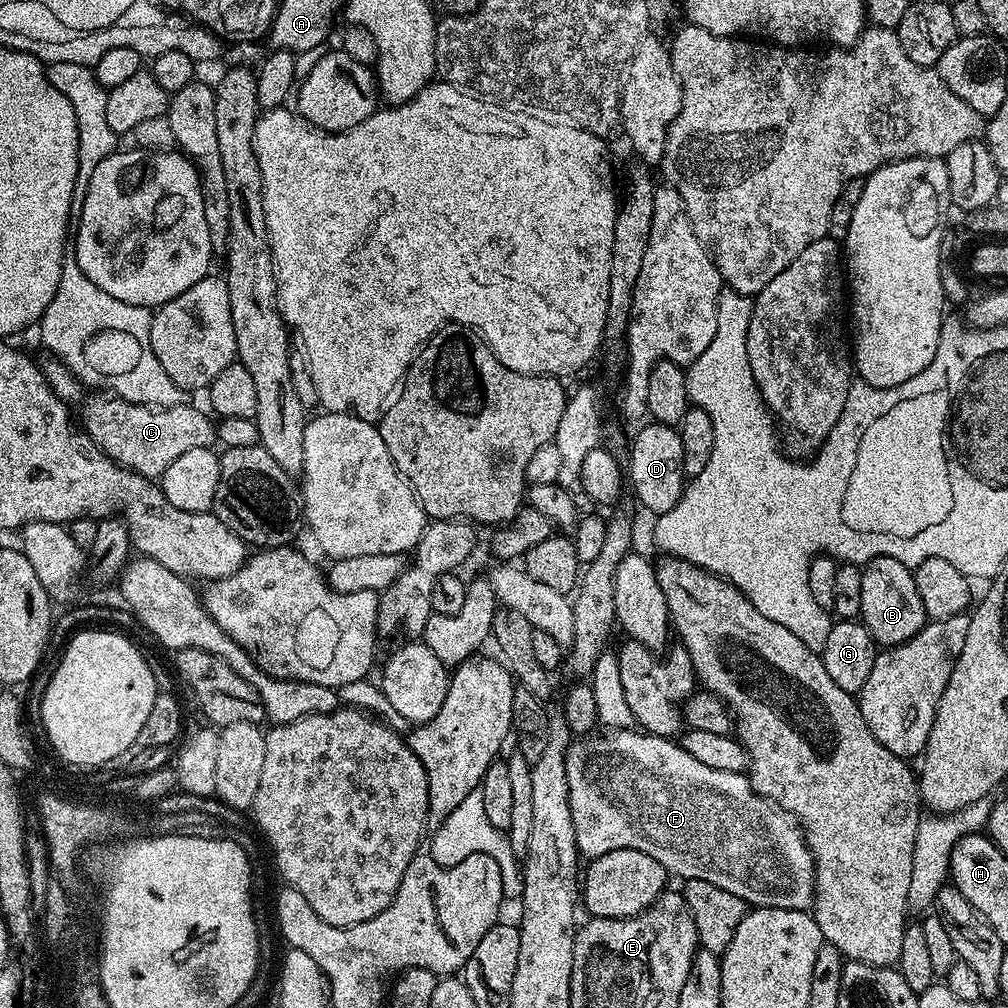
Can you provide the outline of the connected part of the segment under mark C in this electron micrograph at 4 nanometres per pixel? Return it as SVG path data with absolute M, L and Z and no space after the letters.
M48 358L48 361L43 361L42 367L49 386L59 394L61 400L73 402L72 400L81 399L78 420L79 423L80 420L84 423L81 425L88 437L115 464L122 465L130 472L158 478L166 470L166 466L170 466L170 462L175 462L177 458L182 458L186 450L212 448L217 443L217 425L213 417L207 411L204 413L202 409L195 408L195 403L154 408L146 404L131 404L115 394L84 396L85 385L69 372L63 360Z

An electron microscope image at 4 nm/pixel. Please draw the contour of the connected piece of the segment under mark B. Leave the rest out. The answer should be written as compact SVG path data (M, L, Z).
M879 556L862 568L862 610L859 619L868 627L868 633L877 645L894 648L905 644L918 630L922 630L928 615L918 598L918 586L913 569L898 562L898 558Z

